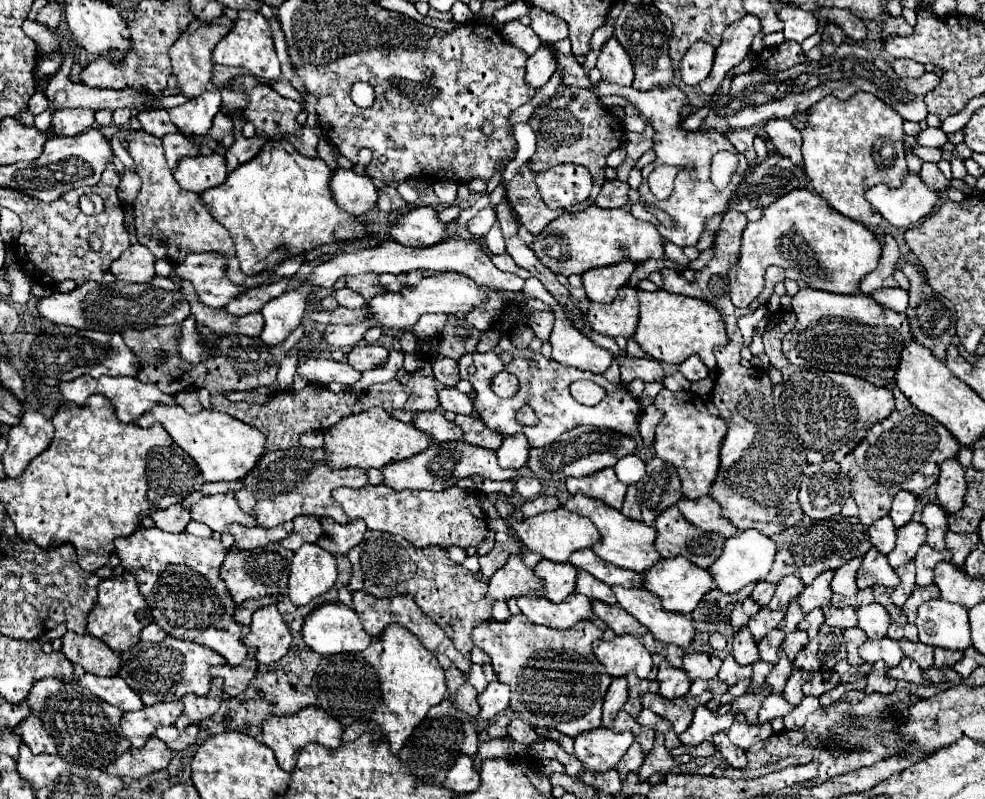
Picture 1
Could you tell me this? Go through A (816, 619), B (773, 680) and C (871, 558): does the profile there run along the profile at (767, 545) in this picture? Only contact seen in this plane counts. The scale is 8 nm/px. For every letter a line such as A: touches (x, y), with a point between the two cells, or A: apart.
A: apart
B: apart
C: apart

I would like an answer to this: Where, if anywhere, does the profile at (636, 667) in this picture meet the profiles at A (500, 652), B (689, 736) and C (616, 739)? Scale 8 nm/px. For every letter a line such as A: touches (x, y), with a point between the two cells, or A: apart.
A: touches (599, 660)
B: apart
C: apart

